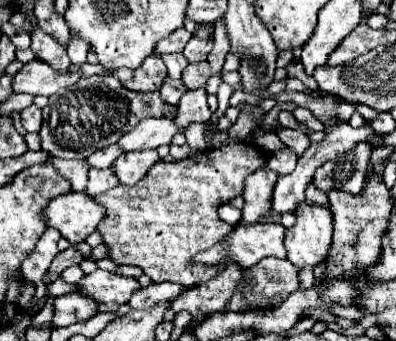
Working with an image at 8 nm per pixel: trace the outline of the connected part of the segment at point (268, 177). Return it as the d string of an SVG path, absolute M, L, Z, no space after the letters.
M260 167L246 179L244 199L246 205L242 209L242 223L254 225L260 217L270 213L270 191L274 189L274 183L278 179L278 173L270 167Z

